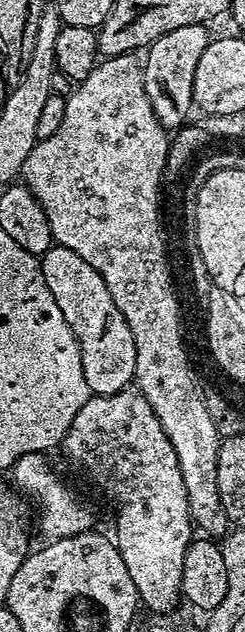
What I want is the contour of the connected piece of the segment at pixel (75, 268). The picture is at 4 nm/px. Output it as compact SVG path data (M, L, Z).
M51 245L47 253L41 254L40 264L44 283L48 283L48 291L52 291L52 299L56 299L80 347L80 363L91 394L116 395L116 391L127 388L136 371L136 339L132 339L132 327L120 315L120 307L110 303L104 279L76 251L68 251L63 245Z

